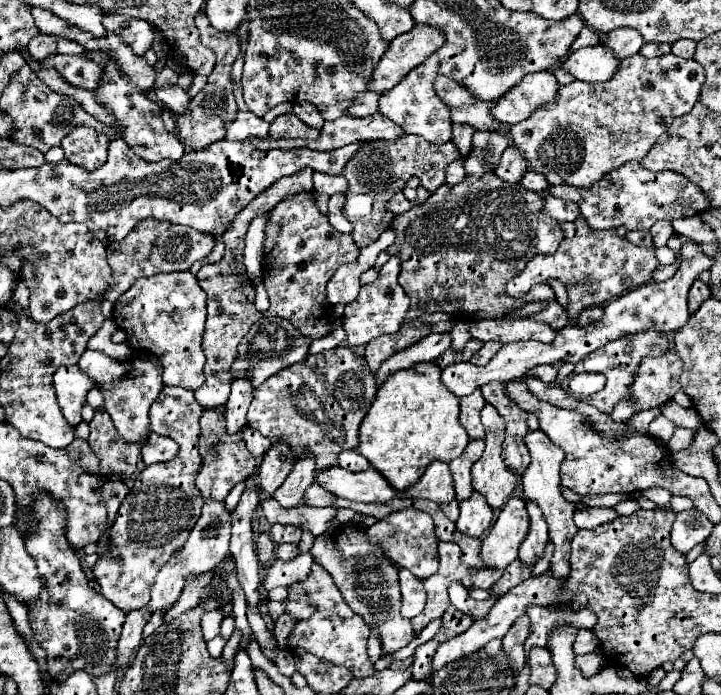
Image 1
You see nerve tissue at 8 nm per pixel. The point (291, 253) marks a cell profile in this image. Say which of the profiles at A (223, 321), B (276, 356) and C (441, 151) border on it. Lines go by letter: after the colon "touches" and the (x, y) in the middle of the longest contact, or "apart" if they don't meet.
A: touches (290, 195)
B: touches (291, 324)
C: touches (354, 241)

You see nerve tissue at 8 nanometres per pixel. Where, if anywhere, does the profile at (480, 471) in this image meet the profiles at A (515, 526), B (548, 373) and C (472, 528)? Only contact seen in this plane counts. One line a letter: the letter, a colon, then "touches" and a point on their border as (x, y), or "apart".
A: touches (506, 502)
B: apart
C: touches (484, 497)

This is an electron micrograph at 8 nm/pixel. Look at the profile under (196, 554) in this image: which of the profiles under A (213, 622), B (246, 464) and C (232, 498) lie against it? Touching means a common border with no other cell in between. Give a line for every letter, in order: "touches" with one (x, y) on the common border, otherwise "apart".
A: apart
B: touches (214, 498)
C: touches (226, 506)

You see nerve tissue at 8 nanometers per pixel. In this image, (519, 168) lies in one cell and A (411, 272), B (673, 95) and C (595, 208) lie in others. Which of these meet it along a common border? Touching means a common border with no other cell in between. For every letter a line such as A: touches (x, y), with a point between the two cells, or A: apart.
A: touches (503, 179)
B: touches (522, 155)
C: apart

